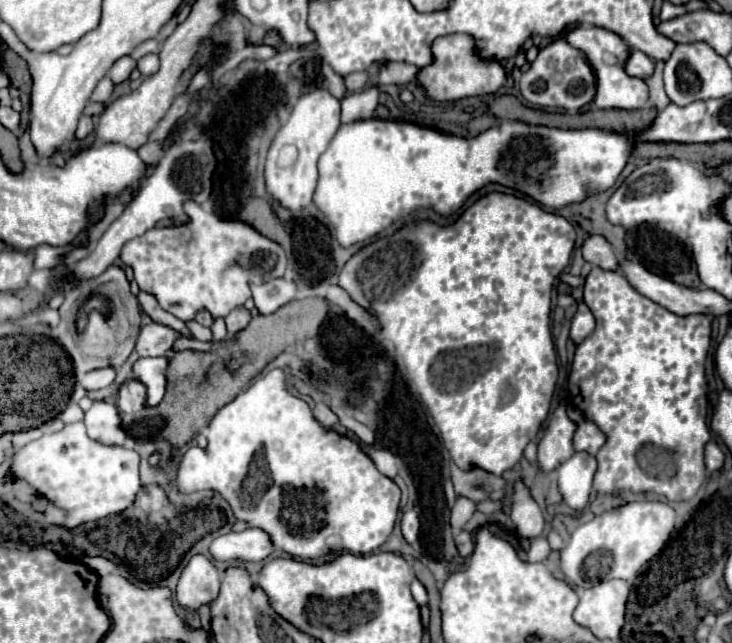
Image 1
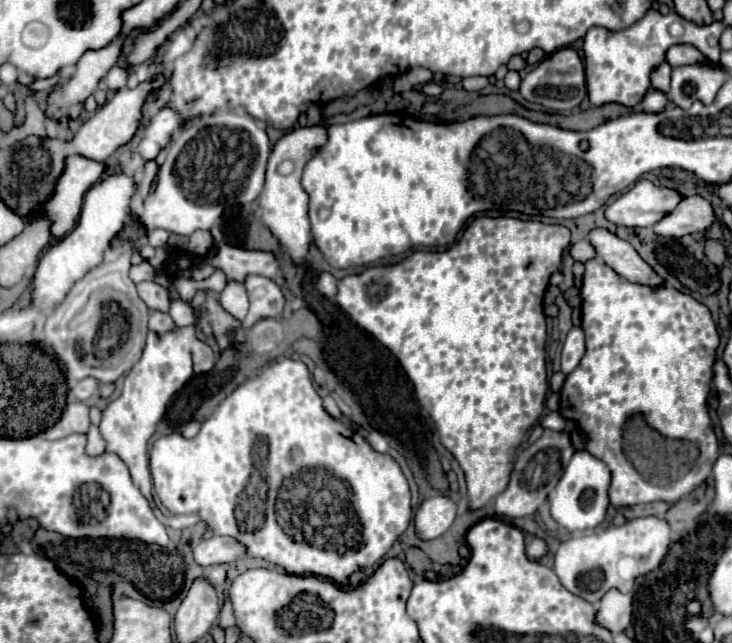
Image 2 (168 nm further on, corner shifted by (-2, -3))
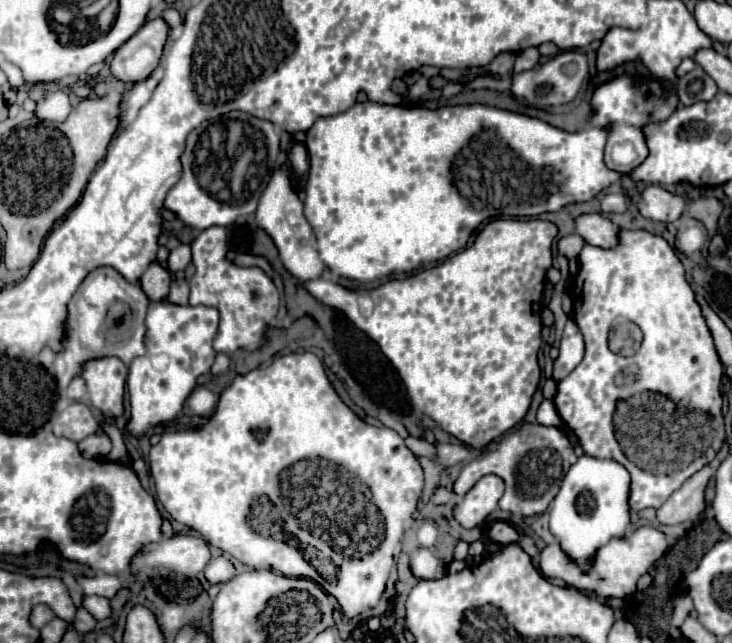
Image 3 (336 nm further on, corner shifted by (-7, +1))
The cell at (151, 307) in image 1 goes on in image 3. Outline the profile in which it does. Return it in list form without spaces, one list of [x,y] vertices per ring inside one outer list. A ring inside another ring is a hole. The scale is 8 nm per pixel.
[[[153,263],[141,277],[141,289],[145,291],[149,301],[161,301],[169,293],[171,275],[159,263]]]

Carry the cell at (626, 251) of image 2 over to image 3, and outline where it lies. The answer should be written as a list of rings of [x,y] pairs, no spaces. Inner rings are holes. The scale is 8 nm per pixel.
[[[589,213],[589,215],[579,215],[575,219],[575,229],[577,233],[585,239],[589,245],[597,247],[615,247],[617,245],[617,225],[611,223],[609,219],[601,217],[599,213]]]

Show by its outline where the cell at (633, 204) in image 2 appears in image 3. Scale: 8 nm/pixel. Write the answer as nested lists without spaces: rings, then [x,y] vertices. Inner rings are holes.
[[[609,193],[601,199],[601,209],[605,213],[623,213],[627,207],[627,197],[623,193]]]

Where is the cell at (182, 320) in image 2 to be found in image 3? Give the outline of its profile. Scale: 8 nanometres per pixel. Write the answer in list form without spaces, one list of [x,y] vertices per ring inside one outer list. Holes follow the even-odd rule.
[[[175,279],[171,283],[169,299],[175,301],[175,303],[179,303],[179,305],[187,303],[187,299],[189,299],[189,283],[187,283],[187,279]]]

